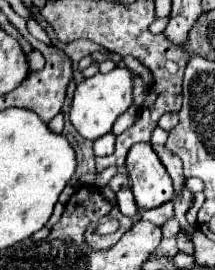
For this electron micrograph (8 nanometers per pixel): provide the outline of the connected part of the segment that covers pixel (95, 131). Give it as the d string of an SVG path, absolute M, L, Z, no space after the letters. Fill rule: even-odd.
M116 67L106 75L96 73L94 77L88 77L82 83L78 83L70 103L70 123L84 139L94 141L110 133L118 115L122 115L130 105L132 105L132 73L128 69Z

